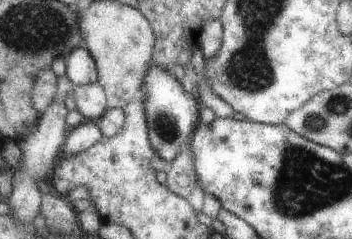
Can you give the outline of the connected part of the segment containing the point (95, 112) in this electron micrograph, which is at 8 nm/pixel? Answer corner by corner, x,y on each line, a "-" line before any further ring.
99,83
77,86
75,90
77,108
88,121
102,120
110,112
110,98
105,87

